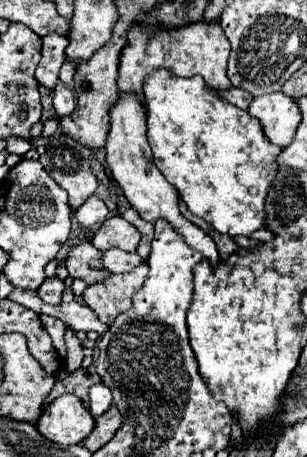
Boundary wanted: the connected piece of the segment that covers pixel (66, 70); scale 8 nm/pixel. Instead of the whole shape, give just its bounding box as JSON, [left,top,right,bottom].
[59,62,77,86]

